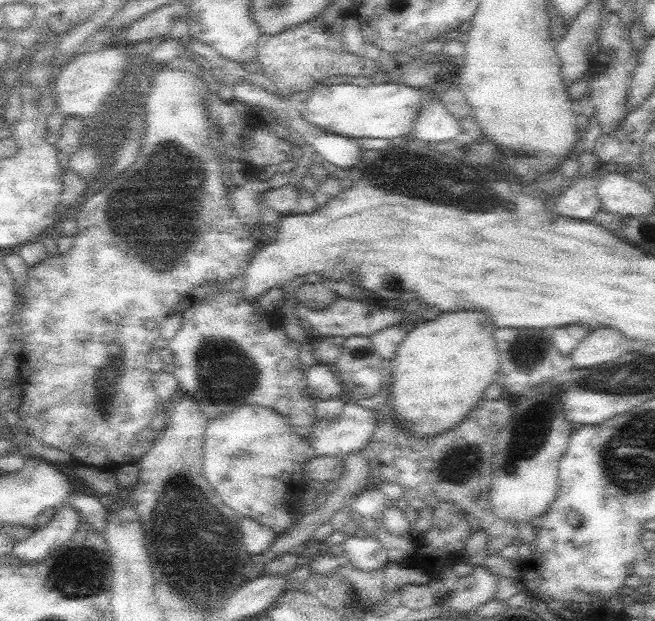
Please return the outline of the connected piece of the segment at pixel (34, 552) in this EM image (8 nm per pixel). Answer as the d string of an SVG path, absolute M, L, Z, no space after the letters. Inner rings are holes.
M65 504L49 520L49 524L37 528L29 538L15 544L7 556L13 556L23 564L37 564L49 554L53 554L57 548L69 544L79 524L81 524L81 514L73 506Z

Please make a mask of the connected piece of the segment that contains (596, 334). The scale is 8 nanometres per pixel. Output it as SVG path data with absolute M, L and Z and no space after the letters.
M597 328L591 330L569 356L575 368L585 370L611 364L613 360L619 360L619 356L623 354L627 354L625 336L609 328Z

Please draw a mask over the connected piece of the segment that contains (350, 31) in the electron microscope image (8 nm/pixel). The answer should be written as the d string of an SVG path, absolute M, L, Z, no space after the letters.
M347 18L343 24L343 48L347 52L371 58L371 60L379 60L381 62L381 70L389 72L391 68L397 68L395 60L391 58L389 52L383 52L381 48L377 48L371 40L367 40L361 34L361 26L355 18Z

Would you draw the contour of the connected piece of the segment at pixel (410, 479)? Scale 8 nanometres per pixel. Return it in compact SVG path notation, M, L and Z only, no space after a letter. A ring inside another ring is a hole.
M351 336L343 342L343 350L339 360L333 364L337 376L343 382L343 392L345 392L345 402L347 404L357 404L363 408L369 408L371 412L375 412L379 416L379 426L373 432L373 436L369 438L365 450L365 458L367 464L371 468L371 478L377 478L383 484L397 484L403 488L403 500L407 502L407 506L413 506L415 512L423 512L423 508L437 508L439 504L453 504L455 508L459 508L459 512L463 512L469 518L477 518L479 524L479 532L485 532L485 554L487 556L499 556L499 552L505 546L517 544L517 526L515 524L505 524L505 520L497 520L497 516L491 512L489 508L489 490L491 490L491 458L493 458L493 448L497 442L497 436L503 428L507 428L513 412L511 406L507 404L507 400L501 396L499 400L485 400L481 398L479 404L475 406L475 410L471 410L467 414L467 420L463 420L457 428L451 428L451 444L433 444L431 440L419 440L413 438L409 432L399 430L399 424L393 424L391 420L391 408L387 404L389 400L389 380L391 380L391 364L389 360L381 358L371 344L369 336Z

